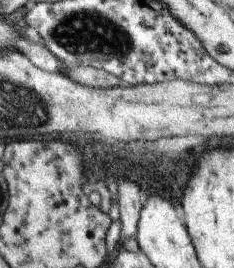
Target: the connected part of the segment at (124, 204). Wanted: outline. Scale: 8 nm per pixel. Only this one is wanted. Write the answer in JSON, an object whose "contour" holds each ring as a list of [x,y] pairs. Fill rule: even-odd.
{"contour":[[[129,177],[118,180],[118,203],[120,208],[120,221],[122,226],[121,240],[135,238],[140,219],[140,212],[144,196],[139,185],[131,182]]]}

